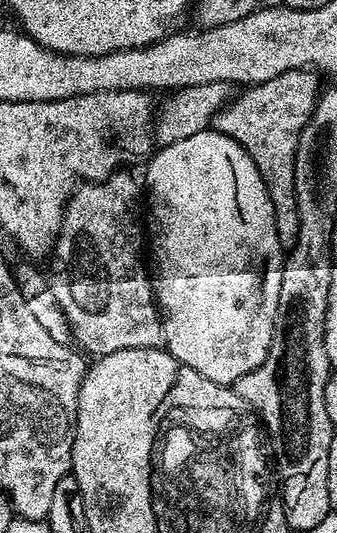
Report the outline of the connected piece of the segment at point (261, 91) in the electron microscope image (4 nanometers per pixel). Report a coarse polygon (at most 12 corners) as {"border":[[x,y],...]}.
{"border":[[294,68],[211,119],[253,158],[279,245],[297,242],[297,142],[321,91]]}

